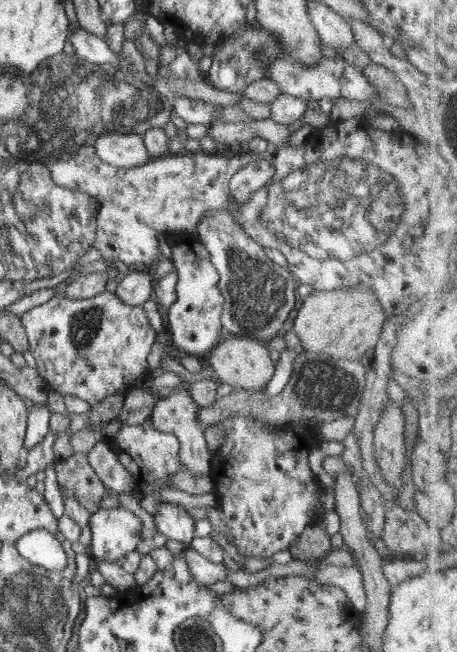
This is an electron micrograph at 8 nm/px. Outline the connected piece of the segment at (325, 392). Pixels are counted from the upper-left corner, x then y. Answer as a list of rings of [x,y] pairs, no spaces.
[[[311,350],[302,351],[298,353],[293,364],[293,371],[287,385],[284,386],[282,392],[277,395],[270,396],[262,389],[233,390],[230,395],[222,398],[216,398],[212,405],[201,406],[198,411],[198,420],[200,424],[205,427],[219,425],[220,422],[226,420],[231,415],[246,416],[252,415],[256,420],[272,422],[274,425],[282,425],[293,420],[306,420],[310,422],[312,417],[316,417],[320,422],[329,421],[342,416],[355,417],[359,412],[360,400],[362,400],[362,393],[364,392],[364,385],[366,384],[365,364],[361,360],[353,359],[337,359],[324,353],[315,353]]]

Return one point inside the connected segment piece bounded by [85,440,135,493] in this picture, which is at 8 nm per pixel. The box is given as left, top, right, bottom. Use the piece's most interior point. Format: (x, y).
(114, 475)

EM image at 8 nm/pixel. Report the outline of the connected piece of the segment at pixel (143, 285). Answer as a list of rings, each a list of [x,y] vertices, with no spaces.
[[[133,268],[128,275],[118,283],[115,295],[130,306],[140,306],[150,300],[153,293],[155,276],[152,272],[142,273]]]

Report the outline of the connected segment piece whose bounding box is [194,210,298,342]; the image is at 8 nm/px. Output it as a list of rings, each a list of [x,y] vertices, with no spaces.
[[[208,212],[200,224],[196,226],[196,231],[199,240],[209,252],[210,260],[216,267],[219,280],[219,290],[223,297],[223,311],[221,316],[221,323],[223,324],[226,336],[236,337],[250,337],[264,342],[278,335],[278,331],[282,328],[284,320],[288,318],[288,314],[296,308],[296,294],[294,291],[297,287],[295,275],[289,271],[287,267],[276,264],[265,253],[264,247],[256,242],[245,230],[242,230],[240,224],[228,214],[228,212]]]

